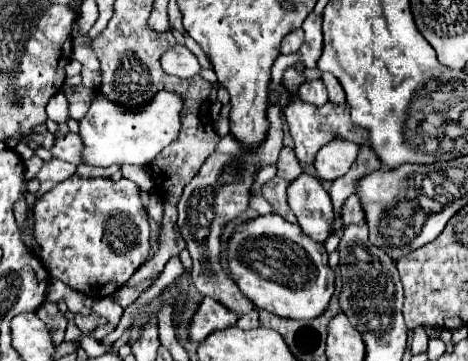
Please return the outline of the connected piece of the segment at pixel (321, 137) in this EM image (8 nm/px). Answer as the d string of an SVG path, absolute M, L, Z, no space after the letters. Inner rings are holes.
M293 65L287 67L287 71L283 73L283 81L281 81L283 87L291 93L289 105L285 107L283 115L285 115L285 121L289 125L289 133L295 141L295 155L301 163L313 165L315 153L335 137L343 137L345 141L363 141L363 143L367 141L367 131L353 127L353 123L349 119L349 105L347 103L339 105L339 111L319 111L317 107L313 107L309 103L301 103L301 99L297 99L297 87L301 87L303 81L305 81L305 73L297 71Z

